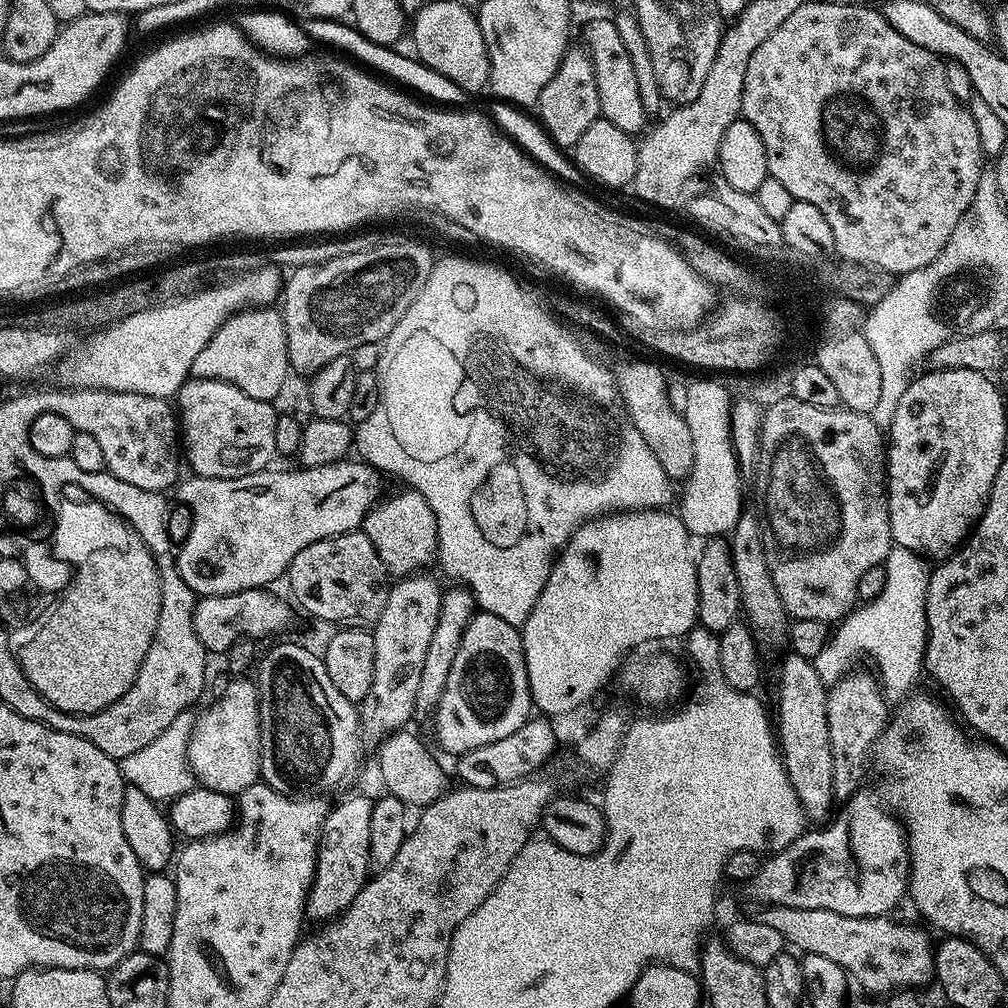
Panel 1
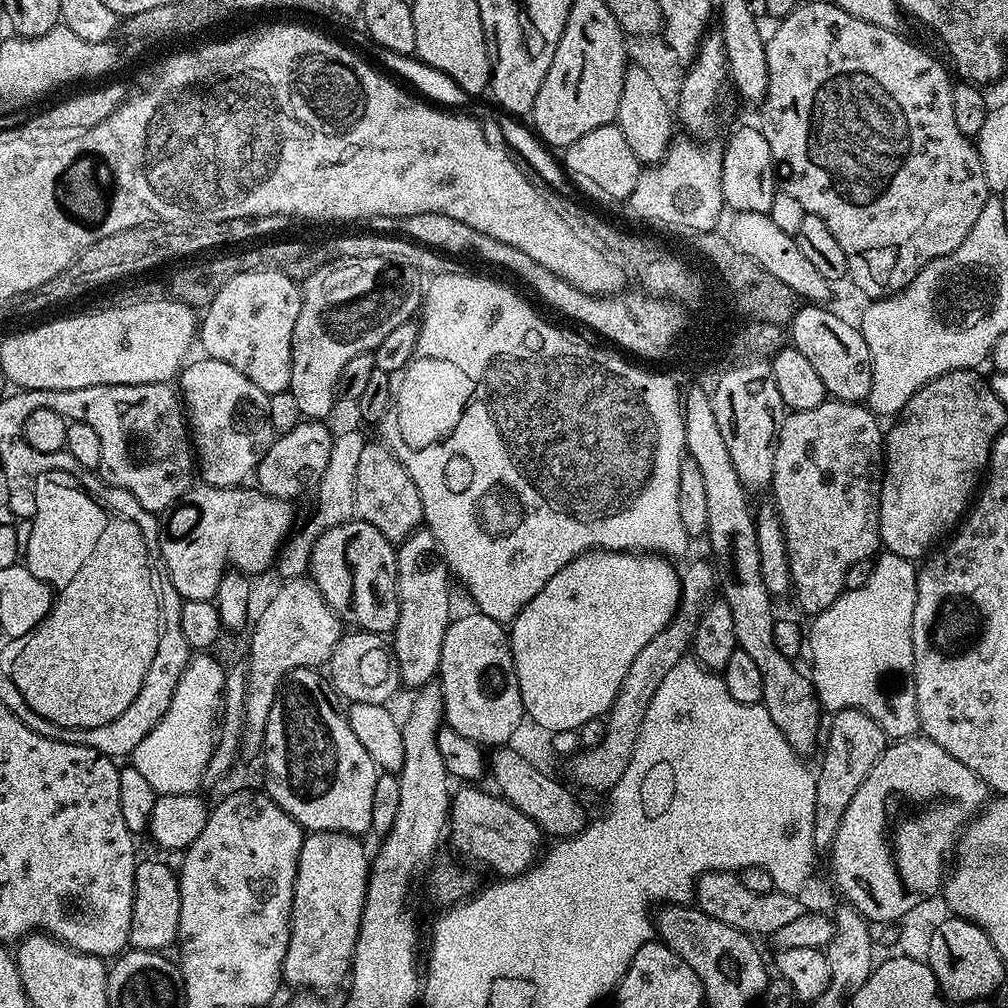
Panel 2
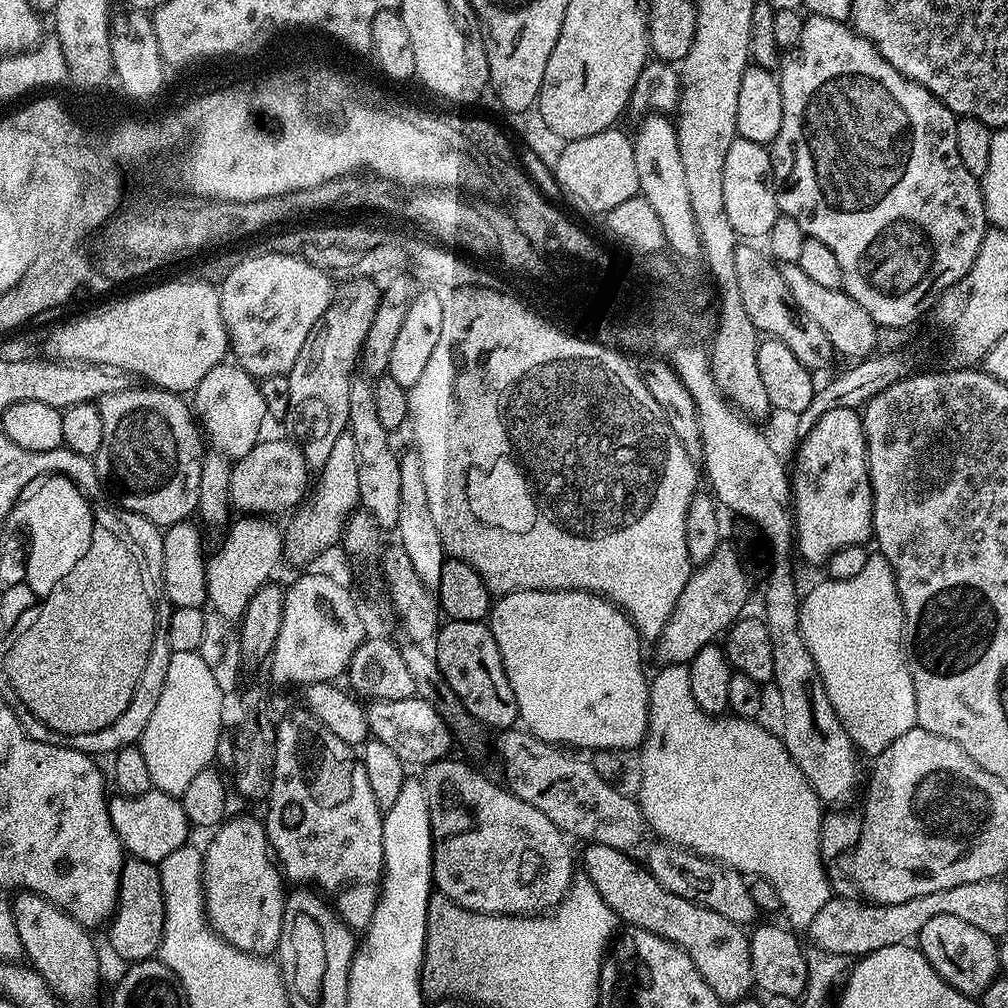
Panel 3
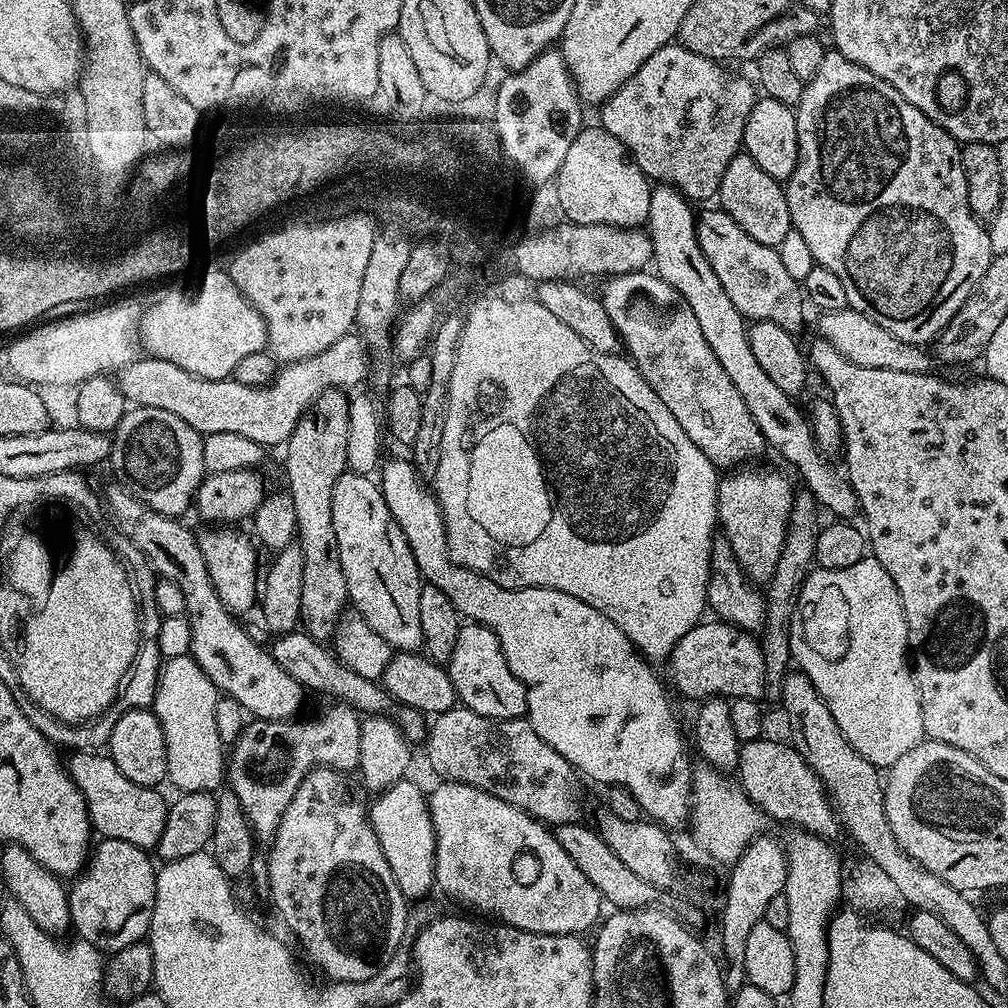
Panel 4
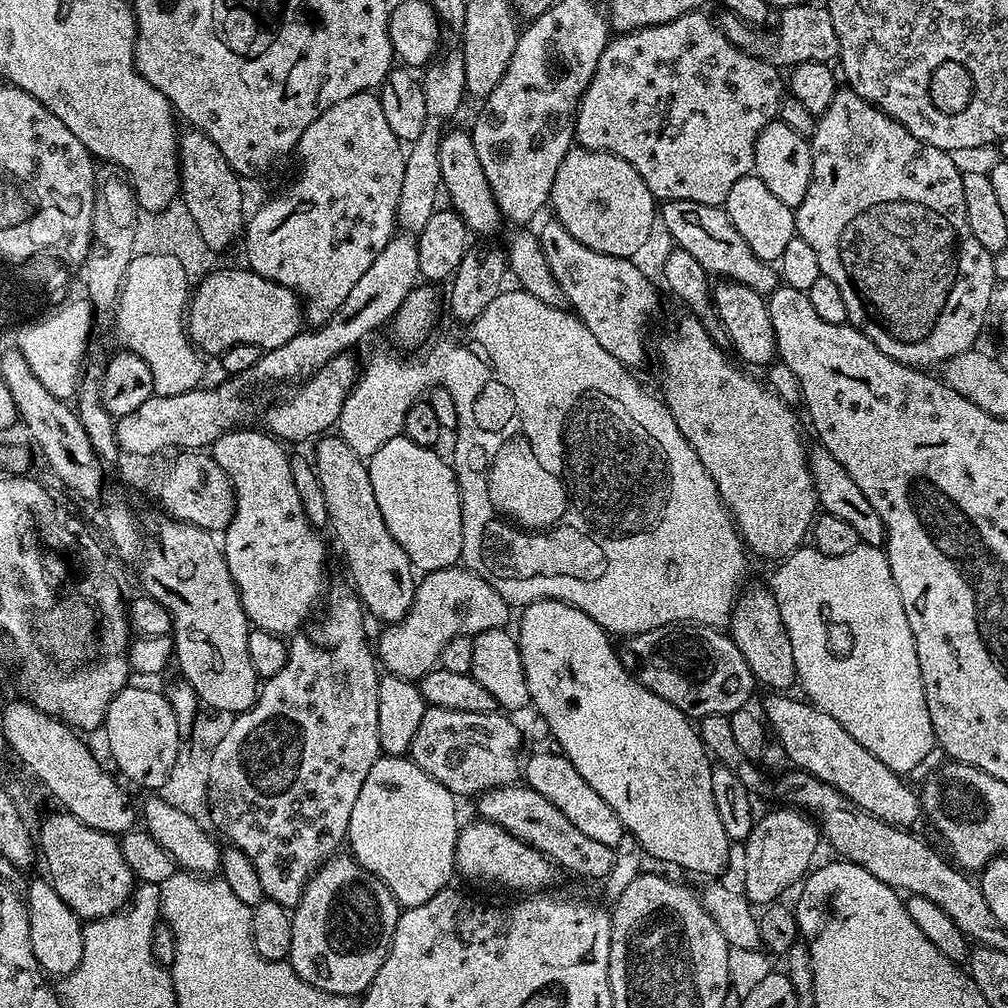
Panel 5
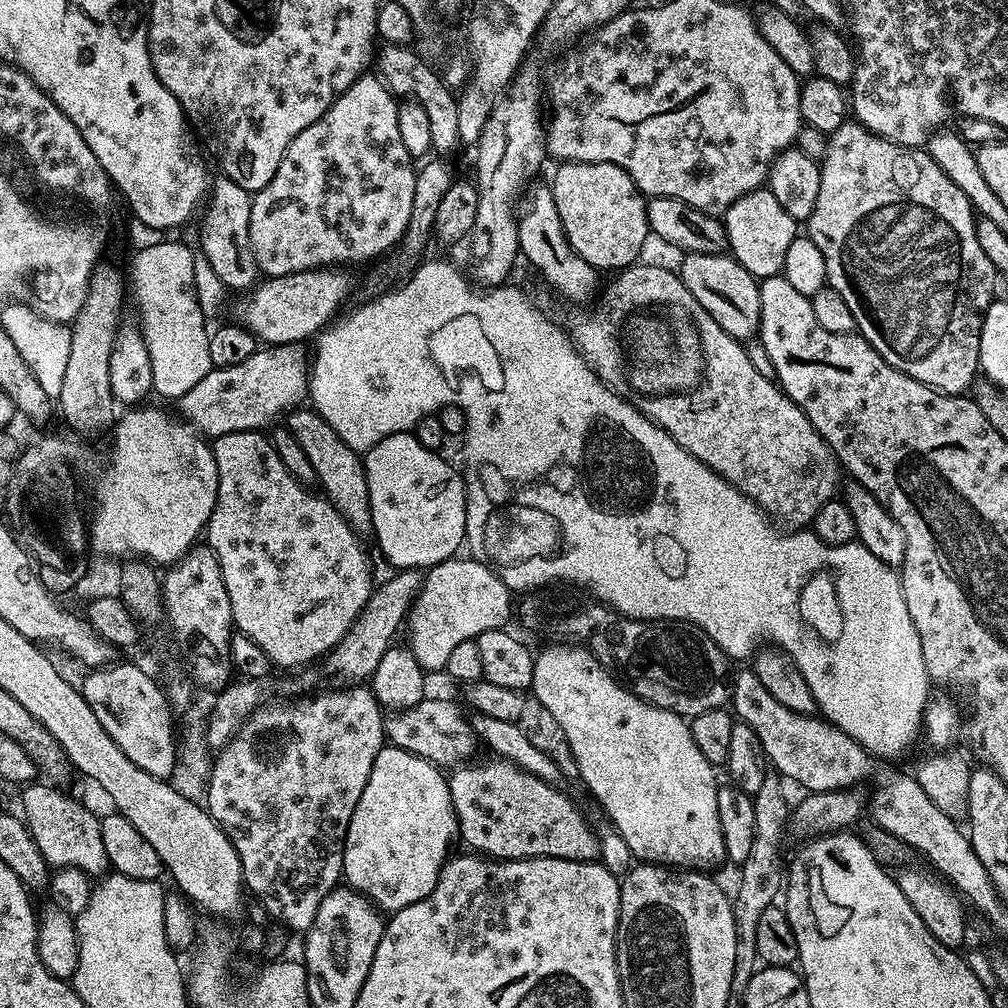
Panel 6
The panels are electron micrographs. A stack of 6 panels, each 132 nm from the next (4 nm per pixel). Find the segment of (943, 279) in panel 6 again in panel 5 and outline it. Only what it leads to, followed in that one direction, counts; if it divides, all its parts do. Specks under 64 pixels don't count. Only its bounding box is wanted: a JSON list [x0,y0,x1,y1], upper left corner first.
[794,87,998,370]

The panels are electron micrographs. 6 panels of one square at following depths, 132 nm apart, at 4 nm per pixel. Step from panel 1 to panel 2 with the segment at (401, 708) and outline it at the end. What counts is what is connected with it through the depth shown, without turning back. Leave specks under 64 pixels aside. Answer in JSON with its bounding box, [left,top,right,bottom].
[390,526,453,690]

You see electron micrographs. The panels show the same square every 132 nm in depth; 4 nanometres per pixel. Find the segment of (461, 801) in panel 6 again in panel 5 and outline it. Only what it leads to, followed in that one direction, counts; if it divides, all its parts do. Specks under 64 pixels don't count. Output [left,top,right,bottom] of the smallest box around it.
[475,782,613,881]

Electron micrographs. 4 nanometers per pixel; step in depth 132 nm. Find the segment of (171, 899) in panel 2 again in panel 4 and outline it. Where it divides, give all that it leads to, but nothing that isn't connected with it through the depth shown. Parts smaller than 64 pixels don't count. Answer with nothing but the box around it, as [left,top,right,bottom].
[68,839,158,954]

